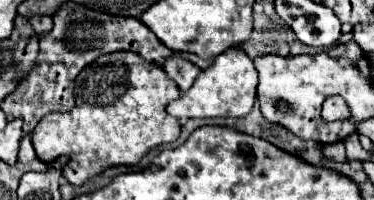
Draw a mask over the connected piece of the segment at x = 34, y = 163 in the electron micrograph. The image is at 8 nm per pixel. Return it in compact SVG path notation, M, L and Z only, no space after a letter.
M29 134L23 136L21 148L23 148L23 174L29 172L29 170L39 170L39 172L45 172L45 170L47 170L47 164L43 164L43 162L37 158L37 154L35 154Z

